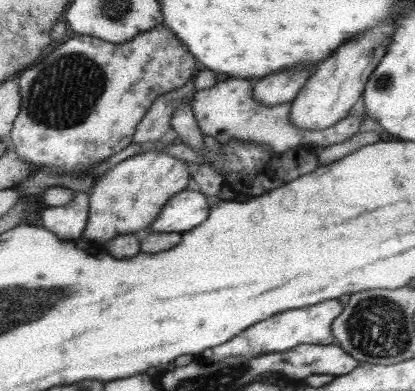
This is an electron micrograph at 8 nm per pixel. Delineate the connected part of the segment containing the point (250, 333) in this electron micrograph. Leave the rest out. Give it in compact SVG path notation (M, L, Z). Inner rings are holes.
M333 299L322 301L320 304L311 305L307 308L285 310L260 321L259 324L253 324L251 328L244 329L243 332L224 344L205 349L201 353L201 359L203 359L201 362L215 363L227 359L229 356L237 355L243 359L251 359L267 353L287 352L289 349L303 344L335 344L336 338L333 337L331 325L343 309L344 306L337 299Z

